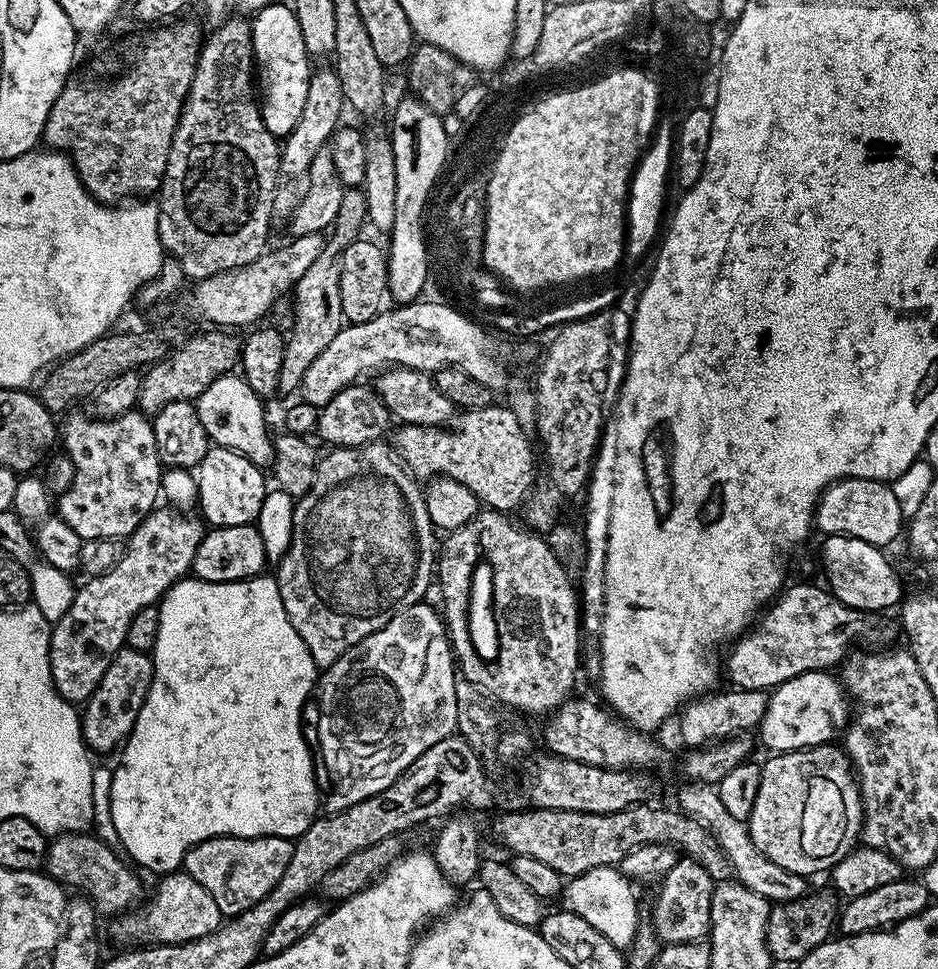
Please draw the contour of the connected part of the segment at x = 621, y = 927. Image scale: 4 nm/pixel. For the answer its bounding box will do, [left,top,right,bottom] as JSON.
[563,867,642,950]

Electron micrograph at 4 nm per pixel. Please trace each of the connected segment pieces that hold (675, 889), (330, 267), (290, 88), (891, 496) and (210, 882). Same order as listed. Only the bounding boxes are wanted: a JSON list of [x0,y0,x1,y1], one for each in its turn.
[[652,858,716,944],[279,187,368,393],[251,2,314,138],[814,480,906,546],[183,836,293,918]]

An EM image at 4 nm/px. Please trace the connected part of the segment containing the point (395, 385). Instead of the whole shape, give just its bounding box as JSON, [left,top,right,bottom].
[315,366,457,448]

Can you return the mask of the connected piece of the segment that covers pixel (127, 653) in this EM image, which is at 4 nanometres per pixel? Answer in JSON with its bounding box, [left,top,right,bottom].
[82,646,151,753]

